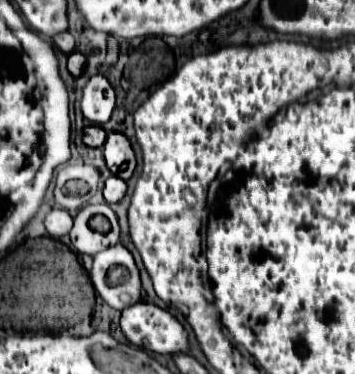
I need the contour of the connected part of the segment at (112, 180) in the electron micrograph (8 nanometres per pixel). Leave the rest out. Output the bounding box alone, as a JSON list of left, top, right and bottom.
[104,176,126,204]

